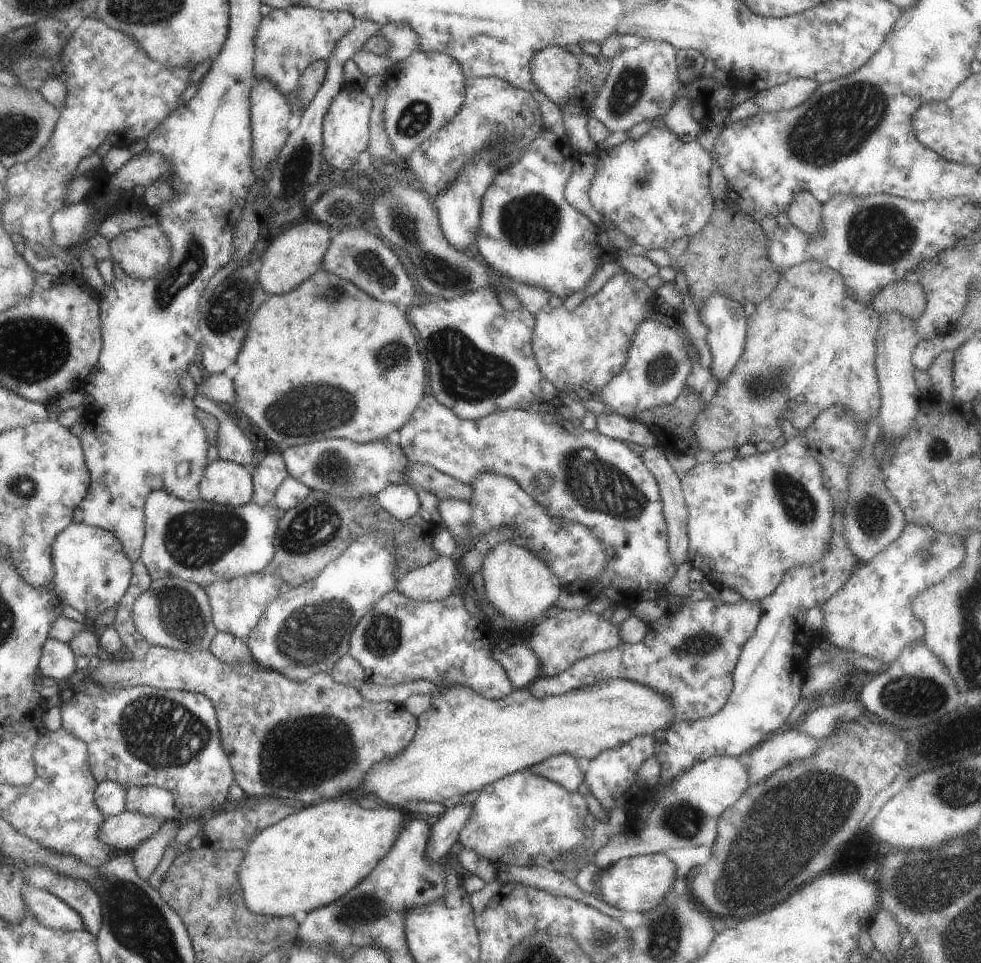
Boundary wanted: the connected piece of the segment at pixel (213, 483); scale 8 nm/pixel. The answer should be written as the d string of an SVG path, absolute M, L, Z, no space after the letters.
M215 460L201 474L198 498L228 507L243 506L251 500L251 472L251 465Z

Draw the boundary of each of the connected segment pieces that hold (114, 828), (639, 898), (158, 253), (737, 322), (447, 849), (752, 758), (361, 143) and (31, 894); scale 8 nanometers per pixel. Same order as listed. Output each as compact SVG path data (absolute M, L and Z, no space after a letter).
M122 810L119 814L103 820L97 836L113 850L131 852L143 840L153 836L163 824L165 818L161 816L145 816L139 812Z
M649 853L621 858L601 871L597 892L599 892L600 900L617 910L642 913L655 908L663 900L663 896L673 886L677 873L675 864L665 854Z
M157 225L124 231L108 242L116 270L134 279L153 278L167 266L171 256L167 236Z
M713 294L713 296L709 296L705 300L705 304L701 306L697 316L699 322L707 328L705 342L711 353L711 364L708 369L711 376L713 376L713 380L720 385L731 372L731 368L733 368L737 358L741 356L741 350L743 350L746 330L746 318L743 316L743 307L739 302L735 302L735 300L727 298L727 296Z
M456 799L456 803L430 825L430 835L425 845L425 858L427 862L442 862L449 859L454 847L457 845L459 830L467 824L471 816L471 806L461 803Z
M791 729L769 736L747 752L742 752L738 758L741 764L745 764L747 776L751 784L754 784L763 781L794 760L801 760L815 754L817 750L819 750L819 740Z
M352 84L343 85L329 103L321 123L321 156L329 166L337 170L347 170L355 163L359 152L365 151L368 143L368 120L372 100L363 88Z
M29 884L26 886L26 891L21 894L21 898L26 910L35 916L35 920L41 926L62 931L84 928L84 921L79 918L79 914L73 908L69 908L65 902L45 890L31 888Z

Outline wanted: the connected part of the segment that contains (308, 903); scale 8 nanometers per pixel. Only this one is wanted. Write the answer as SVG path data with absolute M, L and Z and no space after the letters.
M349 796L294 811L261 830L243 849L243 860L237 866L243 904L253 914L281 917L321 908L343 896L374 870L401 828L401 809L364 809Z

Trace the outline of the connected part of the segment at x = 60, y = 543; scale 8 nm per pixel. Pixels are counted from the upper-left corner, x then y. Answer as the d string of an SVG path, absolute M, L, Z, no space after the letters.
M71 521L51 543L53 590L62 607L79 612L89 621L107 608L116 606L129 580L131 561L121 550L117 539L106 530Z

